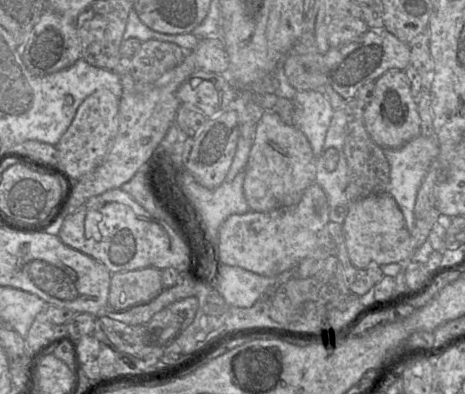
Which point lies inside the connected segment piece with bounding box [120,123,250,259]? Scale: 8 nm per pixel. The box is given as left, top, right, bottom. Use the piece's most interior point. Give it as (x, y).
(169, 194)

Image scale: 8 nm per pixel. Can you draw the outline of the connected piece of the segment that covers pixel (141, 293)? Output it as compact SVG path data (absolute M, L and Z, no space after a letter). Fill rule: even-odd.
M143 268L115 272L111 275L108 307L122 308L136 303L148 303L163 291L162 272Z

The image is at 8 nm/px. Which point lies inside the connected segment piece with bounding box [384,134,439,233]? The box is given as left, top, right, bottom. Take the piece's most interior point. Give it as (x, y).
(409, 164)

